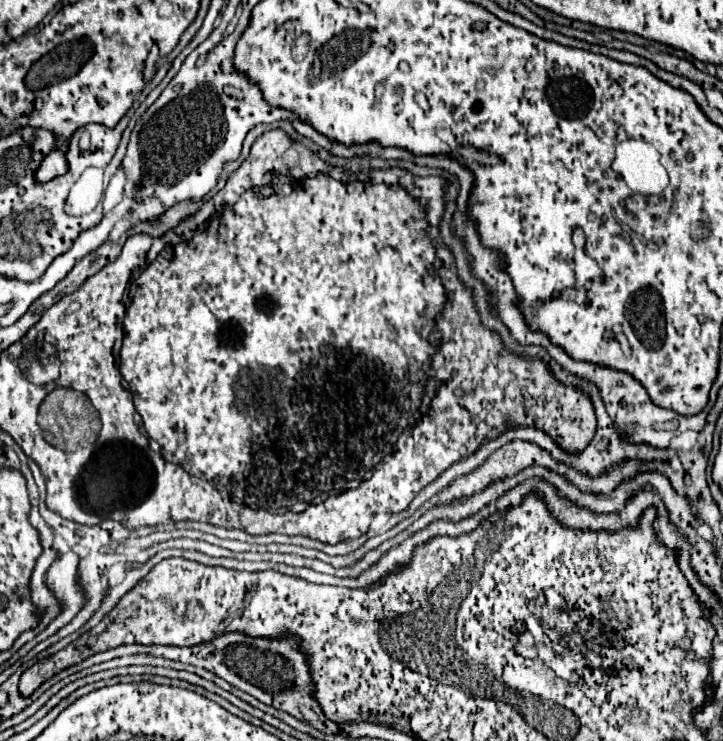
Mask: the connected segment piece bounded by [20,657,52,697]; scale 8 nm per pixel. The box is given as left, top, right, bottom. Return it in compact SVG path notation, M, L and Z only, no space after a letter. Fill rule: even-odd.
M50 657L34 663L30 669L26 669L20 677L20 693L24 697L32 695L46 679L52 677L52 667L50 667Z

